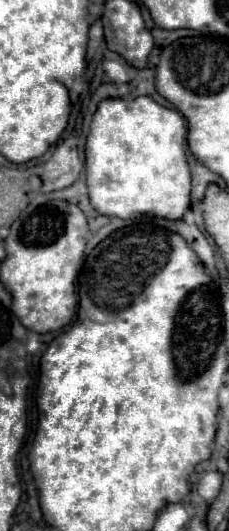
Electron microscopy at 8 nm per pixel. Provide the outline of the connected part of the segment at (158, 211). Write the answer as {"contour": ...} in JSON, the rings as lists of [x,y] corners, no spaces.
{"contour":[[[149,97],[105,99],[93,117],[85,147],[89,199],[97,213],[119,219],[139,219],[143,215],[169,221],[183,219],[191,203],[191,171],[185,157],[187,123],[177,109],[163,107]]]}

